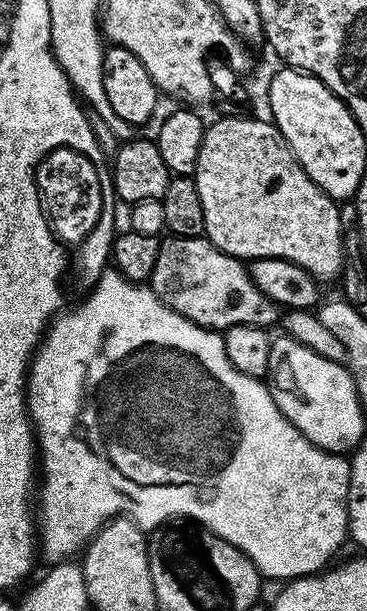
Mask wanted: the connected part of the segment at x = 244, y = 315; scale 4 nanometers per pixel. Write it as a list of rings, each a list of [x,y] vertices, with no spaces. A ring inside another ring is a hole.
[[[174,237],[162,240],[159,259],[155,259],[155,271],[151,278],[151,288],[164,305],[179,315],[191,319],[204,329],[224,331],[236,325],[272,326],[272,321],[279,317],[279,307],[267,295],[255,287],[248,268],[238,258],[230,257],[221,249],[211,244],[208,237]]]

